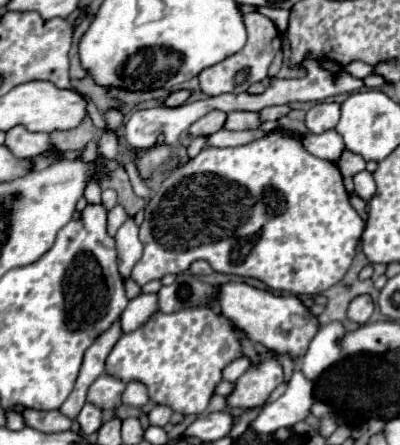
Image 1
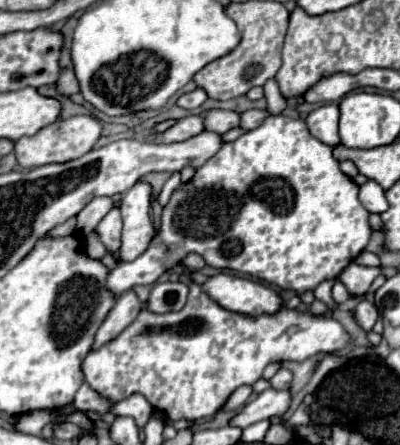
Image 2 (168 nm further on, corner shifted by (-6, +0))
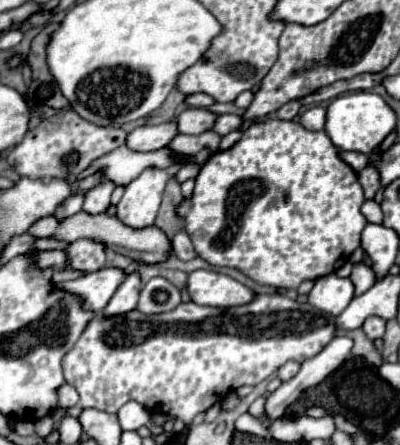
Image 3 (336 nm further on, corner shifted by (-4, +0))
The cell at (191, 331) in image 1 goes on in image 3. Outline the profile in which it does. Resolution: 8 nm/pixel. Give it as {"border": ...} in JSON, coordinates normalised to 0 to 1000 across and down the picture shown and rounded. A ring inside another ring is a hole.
{"border":[[[645,663],[630,681],[620,685],[600,685],[600,690],[570,690],[570,694],[550,694],[550,690],[520,690],[520,685],[495,685],[485,676],[470,676],[470,681],[450,681],[440,694],[420,699],[420,703],[395,703],[395,708],[360,708],[350,703],[345,694],[335,694],[330,703],[310,703],[300,712],[280,712],[280,717],[260,717],[255,708],[240,708],[225,730],[215,735],[215,744],[205,748],[200,766],[185,775],[185,784],[160,802],[155,811],[155,829],[160,829],[160,852],[165,861],[175,861],[180,870],[195,874],[200,883],[200,910],[205,915],[235,915],[235,919],[250,919],[250,924],[265,924],[265,928],[290,928],[320,897],[335,897],[345,901],[350,910],[360,910],[370,924],[380,928],[410,928],[420,933],[425,942],[450,942],[460,946],[465,955],[480,951],[480,942],[495,933],[495,928],[510,928],[515,919],[525,919],[535,906],[555,901],[575,879],[595,874],[595,870],[610,870],[610,865],[645,865],[650,856],[670,852],[675,843],[685,843],[715,811],[765,811],[785,798],[795,798],[815,775],[820,766],[830,766],[835,757],[835,712],[825,703],[810,703],[800,694],[790,694],[785,685],[775,681],[745,681],[745,676],[730,676],[720,672],[715,663]]]}

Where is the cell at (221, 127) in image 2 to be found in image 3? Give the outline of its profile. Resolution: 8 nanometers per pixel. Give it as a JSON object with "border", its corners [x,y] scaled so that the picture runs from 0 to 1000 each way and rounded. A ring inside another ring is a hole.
{"border":[[[465,245],[445,263],[445,290],[465,303],[500,303],[510,294],[525,294],[540,276],[545,258],[520,245]]]}

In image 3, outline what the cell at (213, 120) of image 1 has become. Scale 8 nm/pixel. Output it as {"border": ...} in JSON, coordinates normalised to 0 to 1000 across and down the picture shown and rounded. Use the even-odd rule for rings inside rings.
{"border":[[[420,272],[400,281],[360,281],[340,285],[330,299],[315,308],[315,326],[335,339],[385,339],[415,330],[435,308],[445,303],[445,276]]]}

